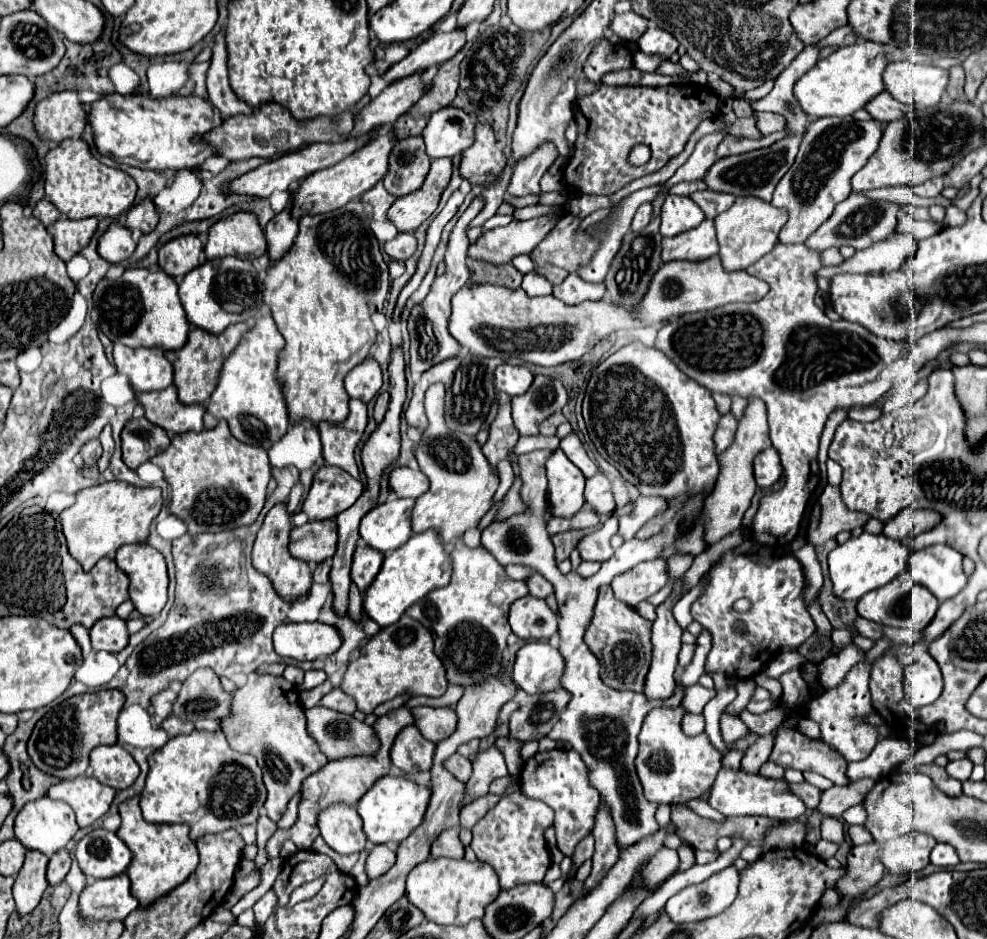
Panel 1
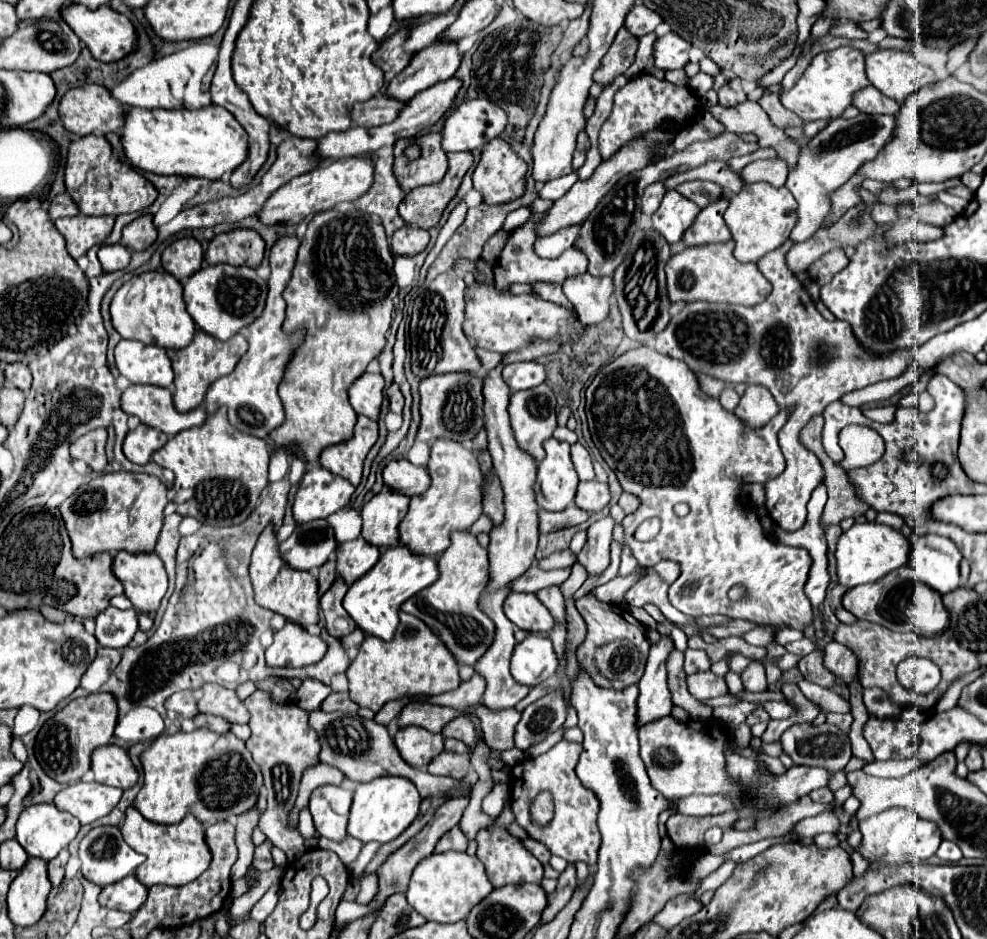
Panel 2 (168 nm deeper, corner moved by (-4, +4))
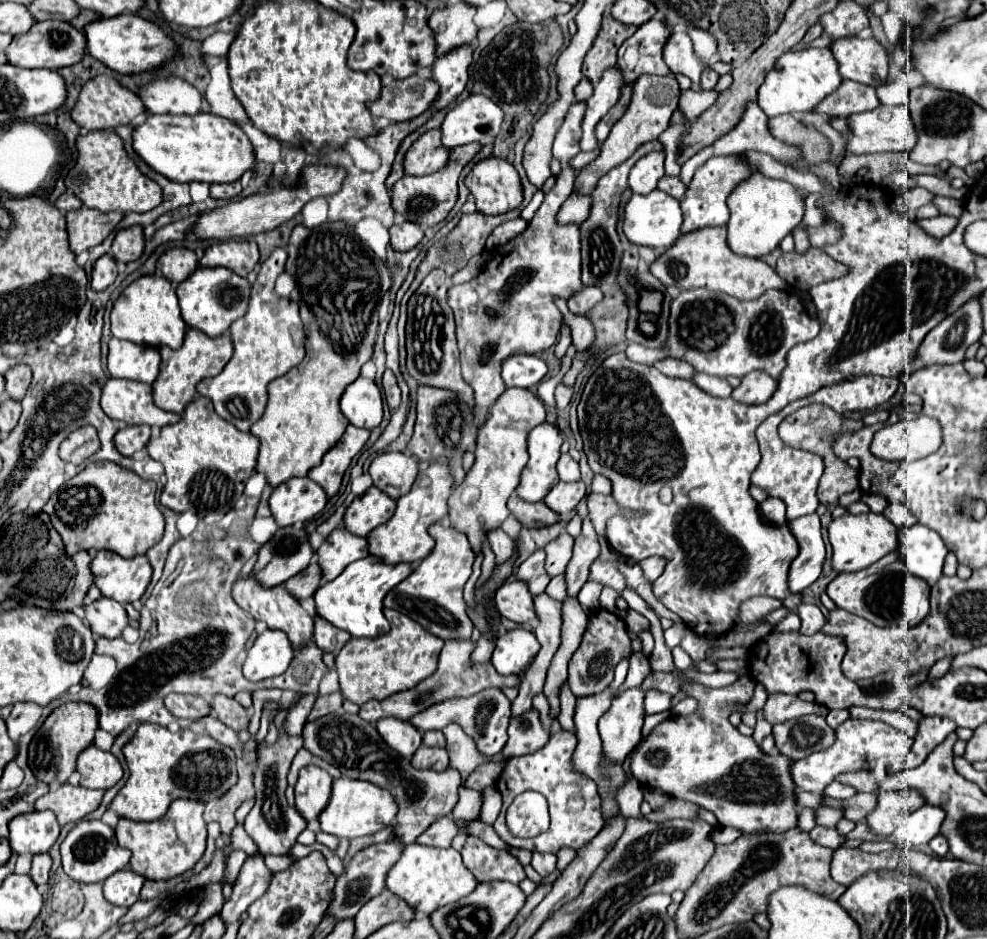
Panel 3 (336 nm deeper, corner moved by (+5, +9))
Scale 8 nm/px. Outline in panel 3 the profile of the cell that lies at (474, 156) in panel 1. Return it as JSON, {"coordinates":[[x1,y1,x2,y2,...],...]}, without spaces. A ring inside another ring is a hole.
{"coordinates":[[490,155,478,161,464,183,476,199,476,209,482,213,498,215,522,203,520,175,506,159]]}

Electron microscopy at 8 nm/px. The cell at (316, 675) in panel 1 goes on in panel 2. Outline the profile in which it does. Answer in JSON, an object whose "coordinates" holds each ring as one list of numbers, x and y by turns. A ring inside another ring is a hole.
{"coordinates":[[303,680,301,688,295,692,293,702,299,704,303,710,313,712,315,708,321,706,321,702,327,698,329,692,331,692,331,688,319,680]]}

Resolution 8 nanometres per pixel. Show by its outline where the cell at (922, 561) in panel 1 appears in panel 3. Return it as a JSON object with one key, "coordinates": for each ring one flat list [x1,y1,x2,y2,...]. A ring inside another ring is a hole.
{"coordinates":[[916,523,900,529,898,541,898,551,908,571,920,579,926,579,926,583,932,587,942,577,944,557,948,555,942,537,936,531]]}

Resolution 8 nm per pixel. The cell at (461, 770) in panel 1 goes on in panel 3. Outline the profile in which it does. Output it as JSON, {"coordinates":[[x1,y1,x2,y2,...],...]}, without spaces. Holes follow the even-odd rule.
{"coordinates":[[420,747,412,757,414,767,418,769,436,769,446,771,450,767,450,757,446,749,434,749,434,747]]}

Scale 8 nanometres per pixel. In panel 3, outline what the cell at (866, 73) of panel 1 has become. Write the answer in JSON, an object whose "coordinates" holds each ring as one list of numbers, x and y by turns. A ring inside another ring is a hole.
{"coordinates":[[798,47,794,51,786,51,774,69,766,75,762,87,758,89,758,105,768,117,776,117,782,113,804,113,814,111,820,101,830,95,842,77,838,73,838,61,830,49,814,49,814,47]]}

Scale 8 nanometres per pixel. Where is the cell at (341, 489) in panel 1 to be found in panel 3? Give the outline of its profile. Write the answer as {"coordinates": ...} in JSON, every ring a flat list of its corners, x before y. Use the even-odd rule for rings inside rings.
{"coordinates":[[292,477,278,485,270,497,270,509,280,527,306,523,328,503,326,491,306,477]]}

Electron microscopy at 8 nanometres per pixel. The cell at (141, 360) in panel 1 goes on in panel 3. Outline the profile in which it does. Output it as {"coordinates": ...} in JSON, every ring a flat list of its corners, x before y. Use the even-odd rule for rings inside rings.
{"coordinates":[[112,337,108,341,108,371,110,377,124,377,142,383,154,383,160,373,160,353,156,347,136,345]]}

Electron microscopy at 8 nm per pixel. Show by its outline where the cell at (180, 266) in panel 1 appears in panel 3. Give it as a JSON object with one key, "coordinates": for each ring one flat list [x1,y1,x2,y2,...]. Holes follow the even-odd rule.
{"coordinates":[[172,247,160,255,156,269,162,271,162,275,166,279,180,283,198,269,198,257,194,251,190,251,186,247]]}

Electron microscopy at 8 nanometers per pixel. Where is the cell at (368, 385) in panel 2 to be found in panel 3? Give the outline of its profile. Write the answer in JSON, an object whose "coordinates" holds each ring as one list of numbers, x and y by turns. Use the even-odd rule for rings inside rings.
{"coordinates":[[358,377,352,381,340,399,340,409,356,427,374,429,382,421,382,393,374,379]]}

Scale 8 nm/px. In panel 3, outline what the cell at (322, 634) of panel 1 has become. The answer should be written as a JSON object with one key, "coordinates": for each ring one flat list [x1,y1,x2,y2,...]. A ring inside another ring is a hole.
{"coordinates":[[266,629,248,649,248,657,244,661,244,675,250,681,276,677,290,667,294,655,296,649,290,645,290,639,286,639,286,633]]}

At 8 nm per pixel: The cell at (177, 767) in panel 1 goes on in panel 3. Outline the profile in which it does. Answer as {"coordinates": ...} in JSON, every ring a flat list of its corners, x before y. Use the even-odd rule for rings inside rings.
{"coordinates":[[142,723,132,741,124,745,124,757,130,777,114,797,110,809,118,813,118,817,130,817,132,821,162,819,174,799,208,803,222,797,238,783,236,753,212,737,198,735,192,729,172,733,162,725],[188,763,192,765,188,767]]}

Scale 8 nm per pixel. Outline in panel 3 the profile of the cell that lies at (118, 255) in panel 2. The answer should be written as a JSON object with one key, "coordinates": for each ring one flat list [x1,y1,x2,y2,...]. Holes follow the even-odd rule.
{"coordinates":[[106,253,106,255,96,259,96,263,92,267,92,281,90,281,90,285,92,285,94,291,102,291,102,289,106,289,108,285,114,283,116,275,118,275,116,259,110,253]]}

